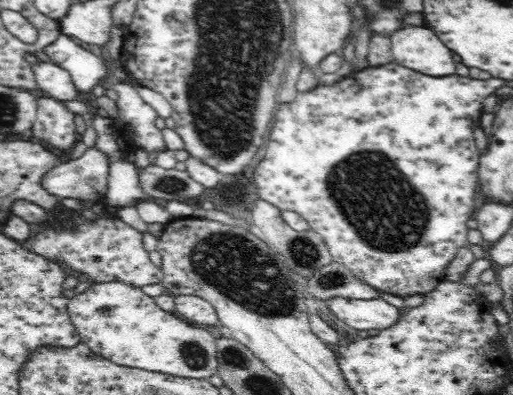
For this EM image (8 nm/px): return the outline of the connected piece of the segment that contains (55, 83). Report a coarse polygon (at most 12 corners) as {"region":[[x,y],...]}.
{"region":[[38,61],[33,73],[49,97],[73,101],[79,91],[71,74],[53,62]]}

